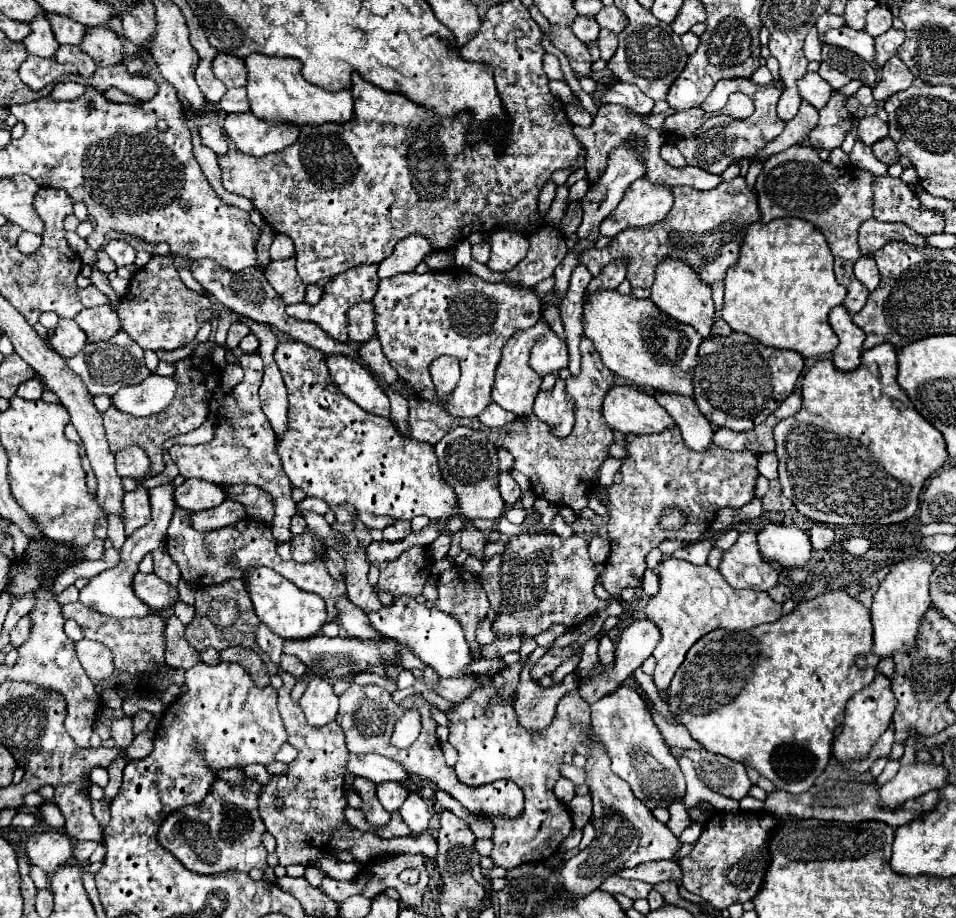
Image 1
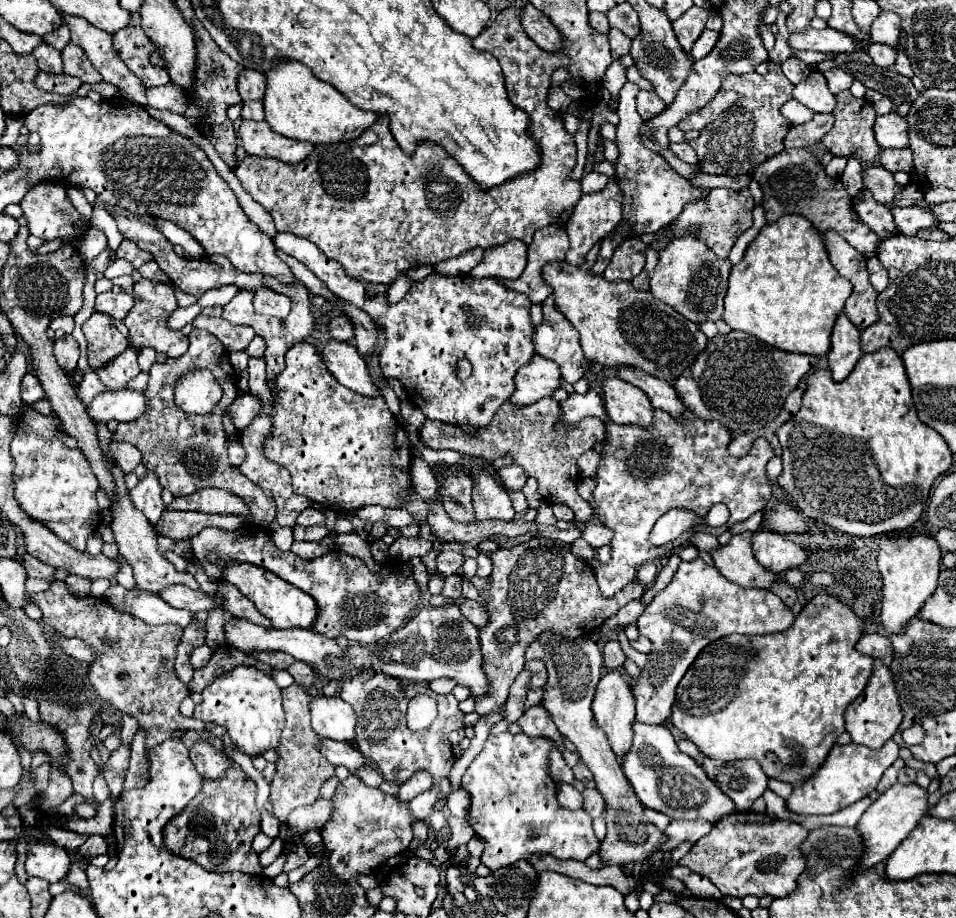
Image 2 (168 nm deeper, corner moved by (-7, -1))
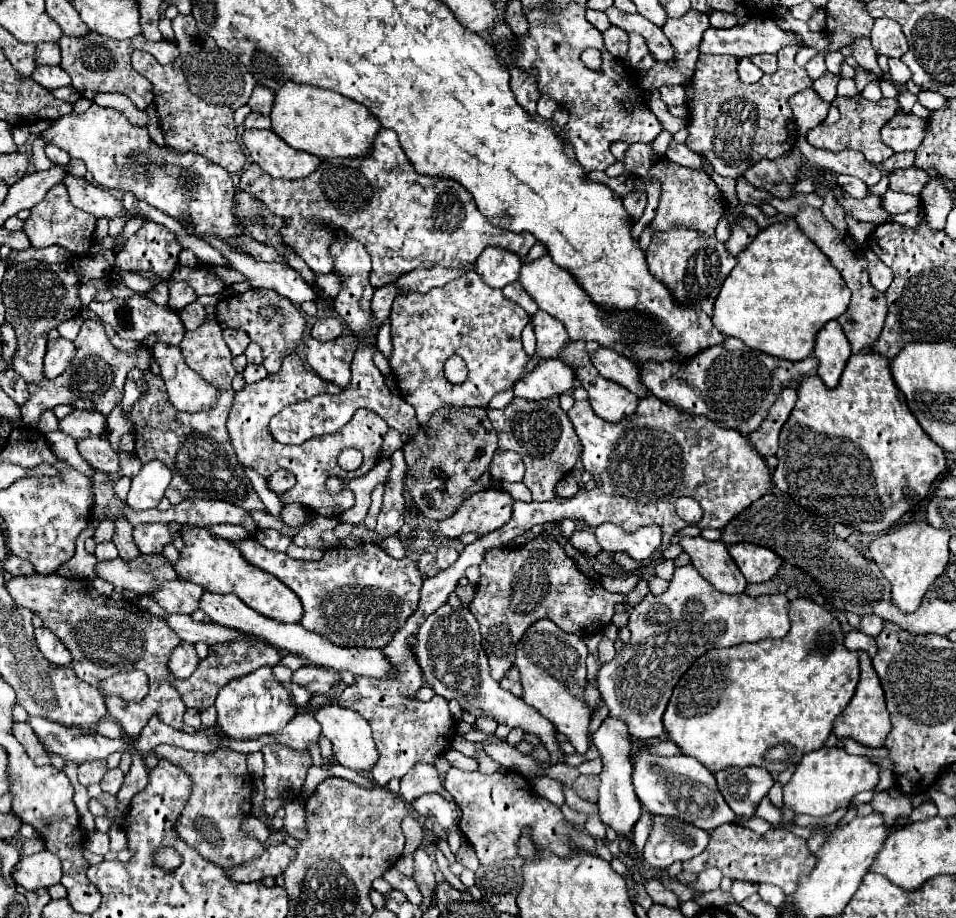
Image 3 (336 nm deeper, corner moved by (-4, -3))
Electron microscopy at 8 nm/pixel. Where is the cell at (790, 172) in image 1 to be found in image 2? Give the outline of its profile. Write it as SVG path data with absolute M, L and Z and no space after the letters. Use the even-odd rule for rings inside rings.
M784 149L782 153L758 165L752 173L752 179L758 181L764 193L764 211L768 223L778 221L782 215L796 213L806 217L820 231L828 231L828 229L838 231L864 257L876 255L876 245L880 239L862 221L854 217L850 207L852 201L846 189L842 187L842 181L828 177L824 173L824 167L808 149Z

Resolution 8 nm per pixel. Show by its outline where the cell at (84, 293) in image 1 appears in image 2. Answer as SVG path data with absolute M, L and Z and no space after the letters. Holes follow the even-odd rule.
M108 291L108 293L100 293L96 297L96 311L106 313L106 315L110 315L114 319L120 319L120 321L124 321L124 317L132 309L132 305L134 305L134 299L128 293Z

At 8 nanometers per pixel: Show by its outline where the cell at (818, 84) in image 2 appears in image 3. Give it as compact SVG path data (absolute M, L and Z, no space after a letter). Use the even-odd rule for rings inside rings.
M807 87L805 91L795 93L789 99L789 105L793 109L793 119L797 125L799 135L807 135L809 129L817 127L829 111L829 103L823 101L817 91L813 91L813 87Z

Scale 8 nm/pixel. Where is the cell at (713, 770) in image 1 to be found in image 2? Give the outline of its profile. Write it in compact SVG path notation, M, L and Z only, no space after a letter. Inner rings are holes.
M706 757L704 763L702 763L706 775L734 801L736 809L738 811L748 811L752 807L752 803L762 797L762 793L768 789L768 775L764 775L762 767L752 761L752 759L742 759L742 761L728 761L728 763L722 763L722 761L716 761L716 759L710 759Z

